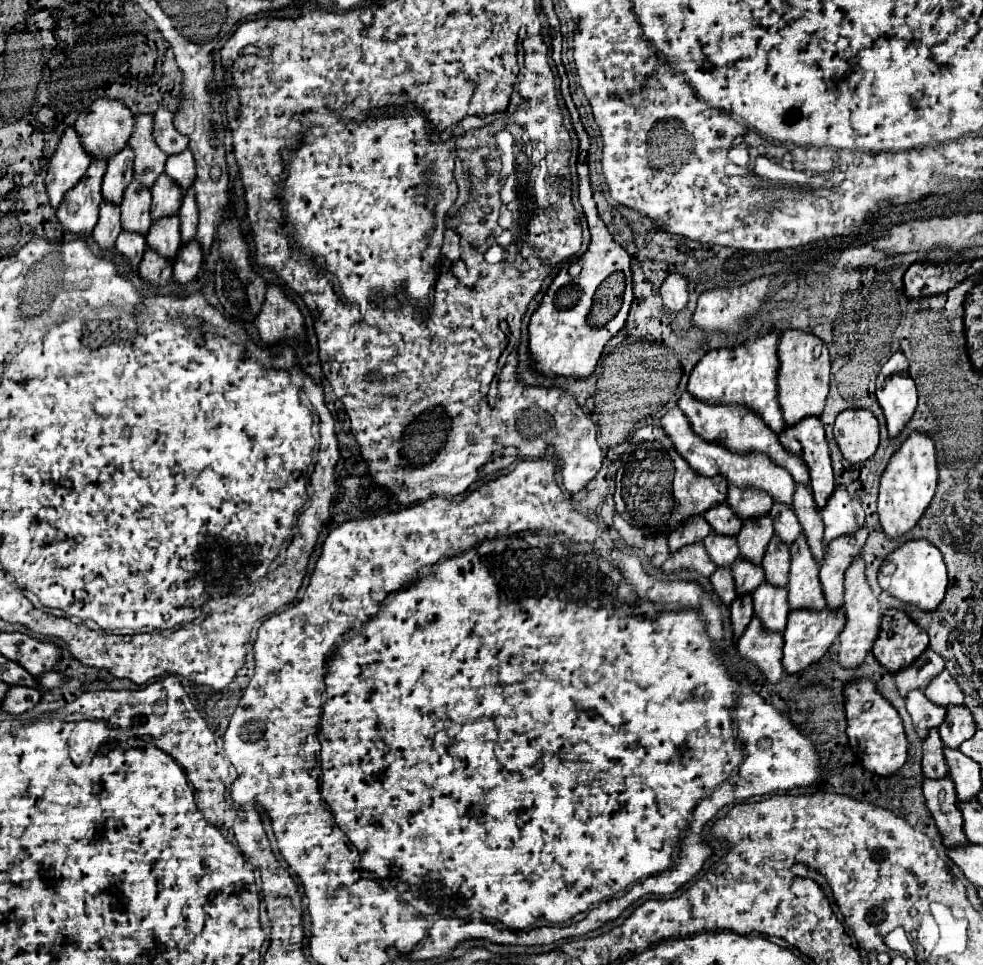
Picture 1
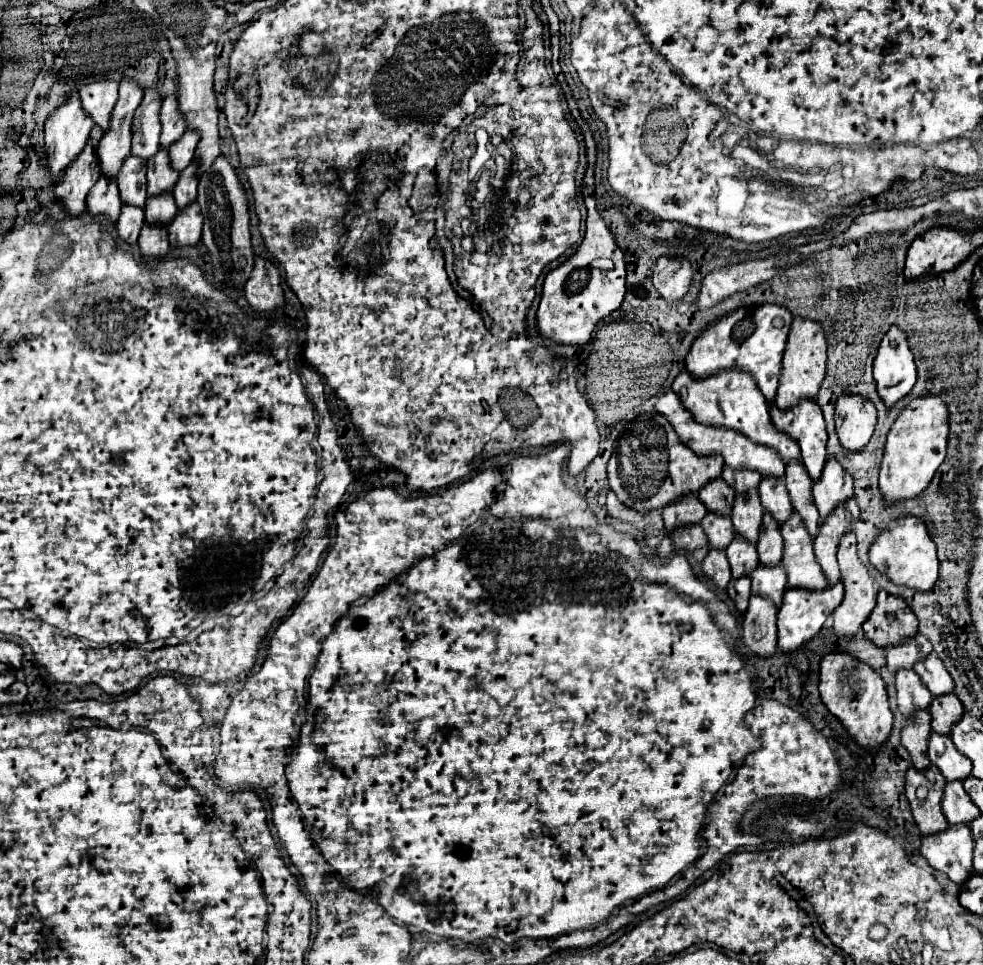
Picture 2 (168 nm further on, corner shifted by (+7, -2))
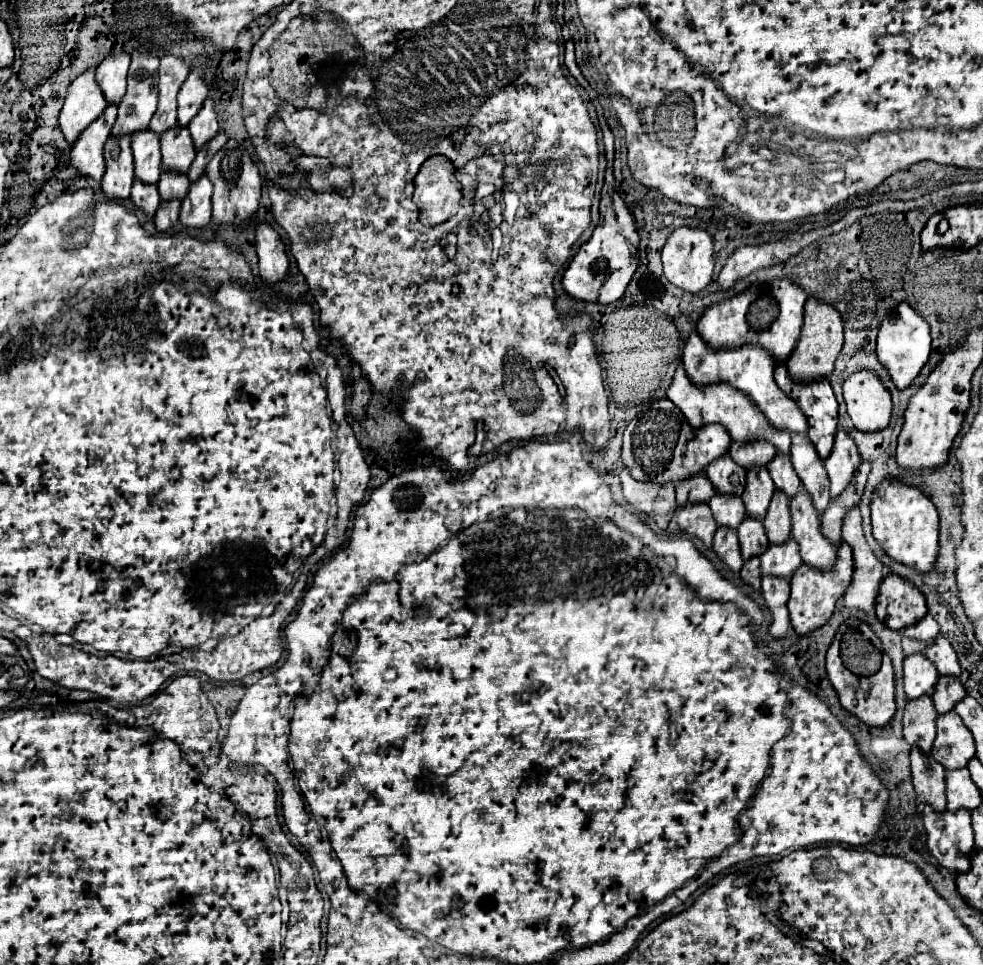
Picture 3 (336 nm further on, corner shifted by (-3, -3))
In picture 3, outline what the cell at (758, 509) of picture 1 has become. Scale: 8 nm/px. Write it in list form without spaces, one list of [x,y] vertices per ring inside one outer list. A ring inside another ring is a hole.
[[[731,441],[731,447],[729,447],[729,455],[745,469],[753,467],[753,465],[767,465],[767,461],[771,461],[771,457],[775,453],[777,453],[775,447],[771,447],[771,443],[763,443],[763,441],[755,441],[755,443]]]

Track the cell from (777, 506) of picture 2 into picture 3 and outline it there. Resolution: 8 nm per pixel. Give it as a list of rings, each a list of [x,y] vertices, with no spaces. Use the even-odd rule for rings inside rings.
[[[777,453],[769,463],[767,469],[775,481],[775,487],[779,491],[783,491],[787,497],[793,497],[799,489],[801,489],[801,479],[797,477],[793,463],[791,463],[791,455],[789,453]]]

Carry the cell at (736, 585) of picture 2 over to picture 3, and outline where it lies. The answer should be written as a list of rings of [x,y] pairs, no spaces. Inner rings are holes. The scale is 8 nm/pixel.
[[[751,557],[745,561],[745,565],[741,567],[741,579],[749,585],[753,585],[755,589],[761,589],[761,571],[759,571],[759,557]]]

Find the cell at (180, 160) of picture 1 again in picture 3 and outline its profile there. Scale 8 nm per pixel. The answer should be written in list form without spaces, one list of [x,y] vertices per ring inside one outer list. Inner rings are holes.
[[[211,97],[205,99],[199,113],[191,119],[189,131],[191,131],[191,137],[193,137],[197,149],[203,147],[211,137],[217,135],[219,125],[217,125],[217,113],[215,113],[215,105],[213,105]]]

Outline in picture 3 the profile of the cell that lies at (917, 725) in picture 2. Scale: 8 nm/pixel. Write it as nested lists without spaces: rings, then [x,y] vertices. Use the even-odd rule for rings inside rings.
[[[929,695],[909,699],[903,715],[903,737],[911,745],[915,743],[923,753],[931,751],[931,743],[935,739],[935,719],[937,711]]]

